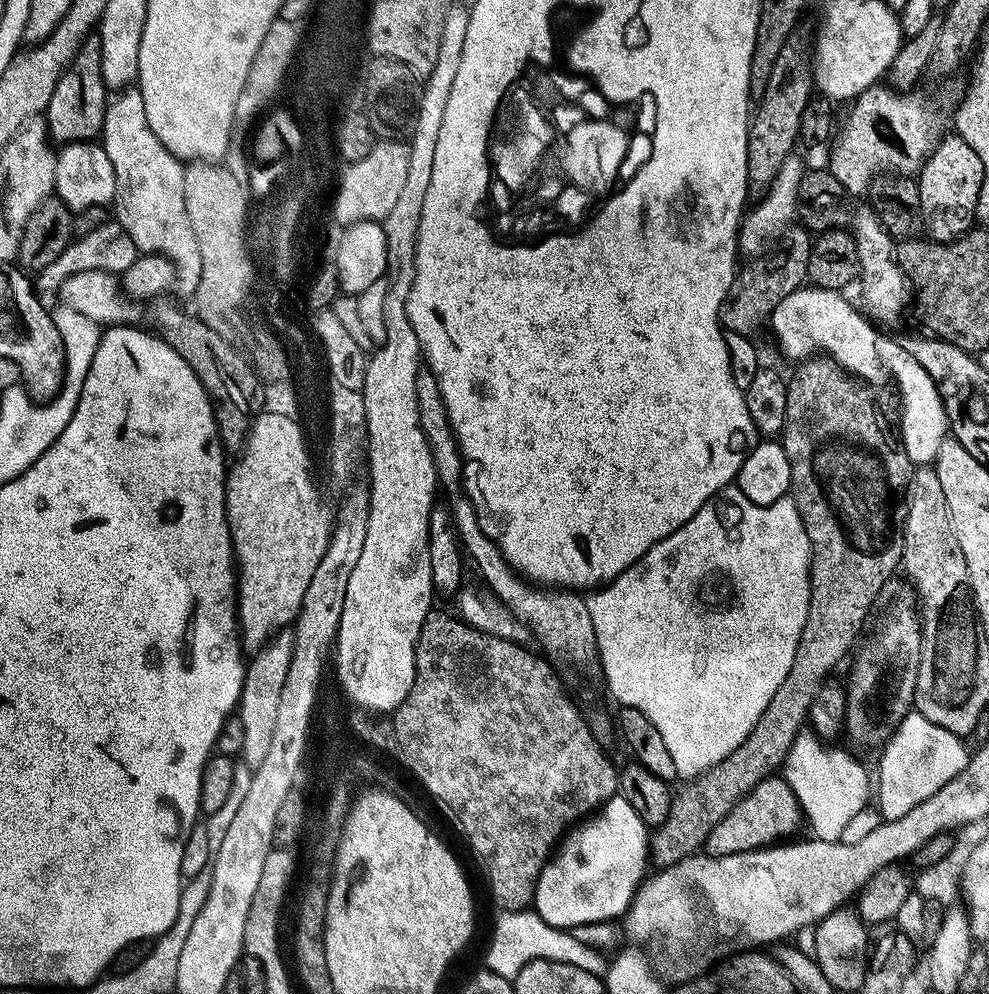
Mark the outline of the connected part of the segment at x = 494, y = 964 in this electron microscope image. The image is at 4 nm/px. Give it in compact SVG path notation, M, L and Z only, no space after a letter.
M535 911L509 912L501 917L496 924L496 933L492 936L492 949L488 952L487 964L487 967L491 971L497 972L499 976L514 978L529 960L562 961L599 977L603 977L607 971L608 962L606 958L605 960L602 958L603 953L582 942L572 944L571 931L556 928L556 936L560 936L560 940L564 940L564 944L548 944L548 923L541 916L537 916Z

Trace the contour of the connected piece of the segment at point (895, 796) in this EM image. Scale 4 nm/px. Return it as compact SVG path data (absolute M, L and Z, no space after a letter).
M910 710L900 719L891 736L883 745L880 756L880 804L878 811L884 820L902 818L902 814L910 814L918 802L926 802L930 794L942 790L950 778L954 778L968 765L970 759L969 749L964 749L965 741L955 736L950 730L942 730L942 726L934 726L930 718L926 718L920 712Z

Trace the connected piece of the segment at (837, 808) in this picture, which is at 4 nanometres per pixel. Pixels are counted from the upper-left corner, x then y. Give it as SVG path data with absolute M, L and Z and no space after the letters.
M810 730L801 731L782 766L782 776L794 790L796 800L800 804L801 813L805 821L809 822L811 835L820 841L840 841L845 826L858 812L866 808L870 803L870 776L867 770L848 752L834 748L831 751L823 741Z

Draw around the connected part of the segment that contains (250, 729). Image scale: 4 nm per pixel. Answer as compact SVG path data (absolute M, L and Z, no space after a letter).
M280 630L272 639L255 653L253 660L247 661L244 669L244 681L242 682L242 694L238 705L238 717L240 716L240 748L244 751L242 760L251 766L262 762L266 753L270 750L270 738L274 734L274 718L278 716L278 701L282 698L282 686L286 684L286 670L290 670L290 658L292 657L292 632Z

